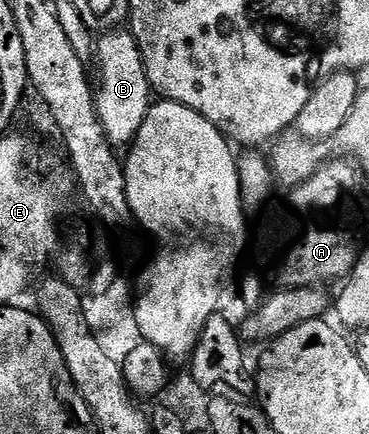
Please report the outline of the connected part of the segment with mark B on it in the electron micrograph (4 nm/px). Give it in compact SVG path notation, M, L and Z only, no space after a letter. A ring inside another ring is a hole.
M125 29L104 32L95 43L96 63L95 102L105 137L114 145L132 144L151 106L151 88L147 81L143 57L133 34Z

